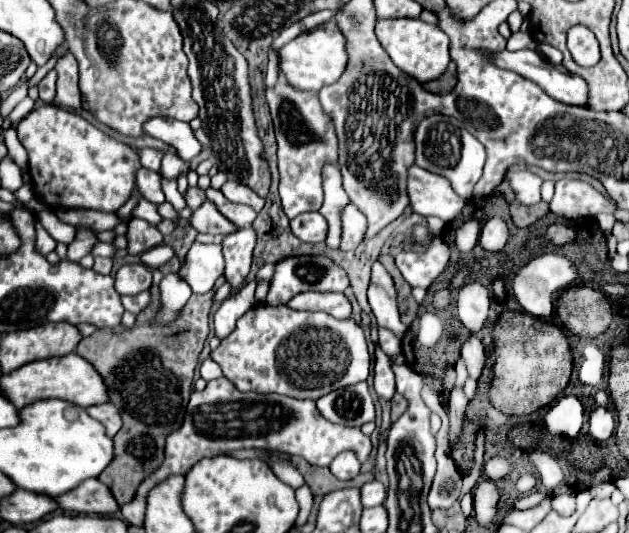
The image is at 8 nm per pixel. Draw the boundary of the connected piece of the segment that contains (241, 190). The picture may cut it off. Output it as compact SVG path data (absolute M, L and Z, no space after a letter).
M227 180L223 186L221 186L221 192L225 194L227 200L231 202L237 202L237 204L247 204L251 206L255 212L259 212L265 204L265 198L259 198L249 186L241 184L241 182L233 182L233 180Z

